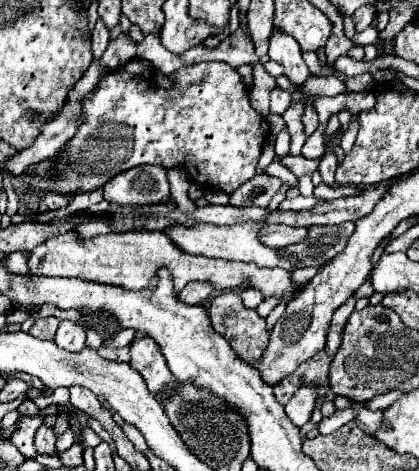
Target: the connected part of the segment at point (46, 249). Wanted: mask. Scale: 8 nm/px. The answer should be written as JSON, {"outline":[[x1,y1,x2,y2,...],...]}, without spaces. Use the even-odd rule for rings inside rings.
{"outline":[[75,231,57,235,47,239,43,245,35,247,29,257,29,271,31,275,45,275,45,277,73,277,81,281,95,281,103,285,119,285,131,291,153,289,157,287,157,271,165,267,173,277,173,291,175,295,187,283,193,281,207,281,217,291,227,289,245,289,253,287,263,293,263,297,279,297,291,301,295,293,303,287,303,283,295,283,289,271,281,271,281,267,257,267,253,263,237,263,237,261,223,261,223,259,209,259,203,255,189,255,175,247,175,243,159,231,129,231,129,233,109,233,97,235,89,241,77,237]]}

